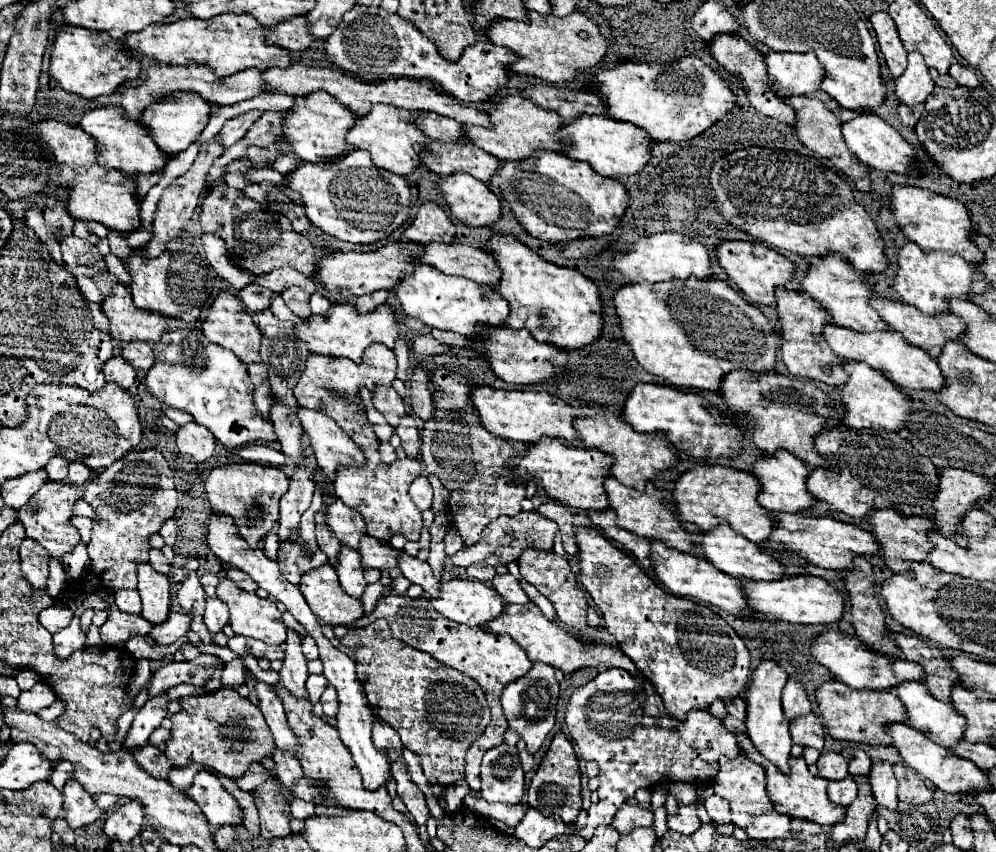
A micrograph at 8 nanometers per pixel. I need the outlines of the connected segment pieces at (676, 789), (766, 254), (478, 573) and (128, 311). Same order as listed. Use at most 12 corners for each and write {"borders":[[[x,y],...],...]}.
{"borders":[[[671,783],[669,793],[683,805],[697,801],[691,783]],[[723,241],[717,259],[757,305],[795,273],[763,243]],[[483,563],[467,567],[469,577],[477,581],[491,581],[495,567]],[[117,283],[101,303],[119,341],[157,343],[169,331],[161,313],[135,307]]]}

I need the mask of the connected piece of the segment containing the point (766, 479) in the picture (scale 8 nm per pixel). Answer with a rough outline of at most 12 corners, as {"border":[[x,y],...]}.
{"border":[[789,451],[759,459],[757,501],[769,511],[803,513],[809,467]]}

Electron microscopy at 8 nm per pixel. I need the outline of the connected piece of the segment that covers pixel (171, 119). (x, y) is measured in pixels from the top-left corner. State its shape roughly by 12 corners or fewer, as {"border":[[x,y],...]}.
{"border":[[171,93],[143,111],[161,151],[185,151],[209,121],[199,95]]}

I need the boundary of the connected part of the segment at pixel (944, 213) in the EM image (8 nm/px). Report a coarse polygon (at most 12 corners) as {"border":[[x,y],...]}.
{"border":[[895,187],[893,217],[921,249],[979,263],[961,201]]}

